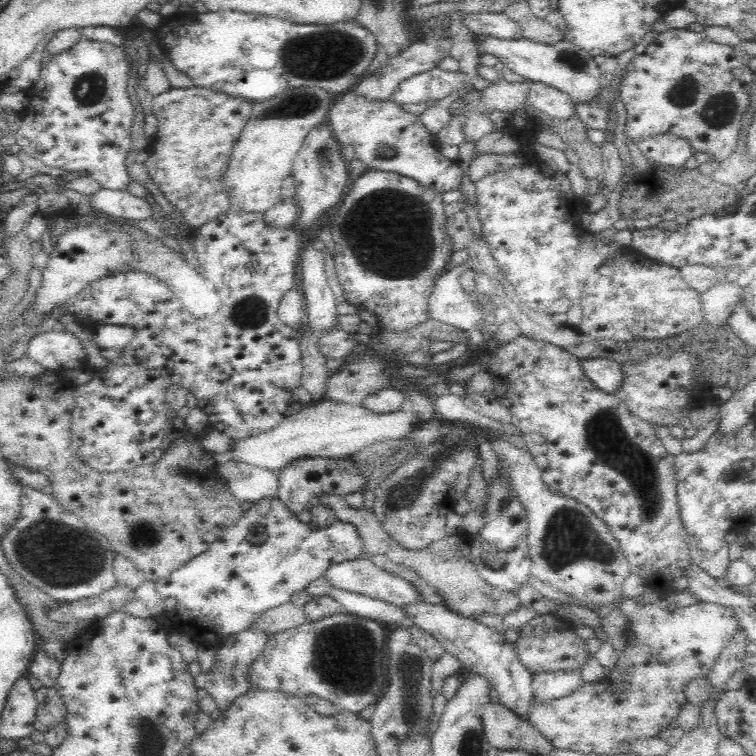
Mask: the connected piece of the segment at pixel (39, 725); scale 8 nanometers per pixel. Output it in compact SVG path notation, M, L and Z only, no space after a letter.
M54 686L49 688L36 688L37 700L36 720L33 724L35 733L41 735L54 724L62 722L67 716L65 704Z

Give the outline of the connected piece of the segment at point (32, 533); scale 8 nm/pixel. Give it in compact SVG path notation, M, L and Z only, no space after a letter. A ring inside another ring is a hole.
M22 486L20 514L14 522L11 522L10 528L4 532L1 547L16 574L59 603L95 597L117 585L113 567L116 554L108 539L96 530L88 528L79 516L66 512L44 486L36 489Z

